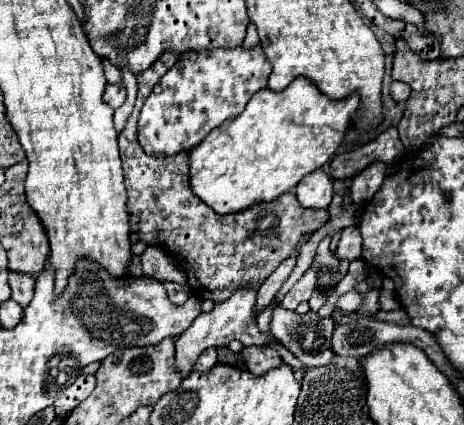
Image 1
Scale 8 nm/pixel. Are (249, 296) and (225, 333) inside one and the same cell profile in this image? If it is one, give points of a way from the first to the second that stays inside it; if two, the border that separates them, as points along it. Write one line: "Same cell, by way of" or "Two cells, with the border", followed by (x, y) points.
Same cell, by way of (233, 325)

